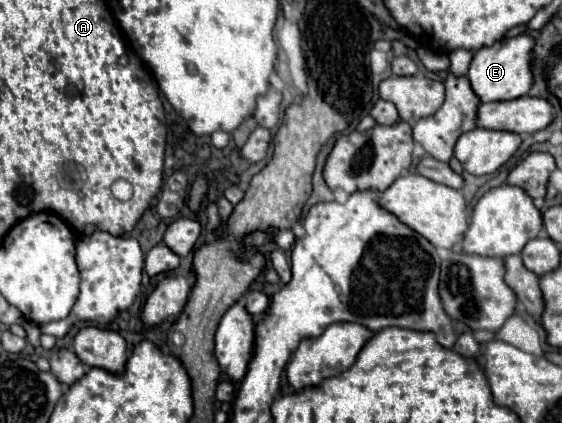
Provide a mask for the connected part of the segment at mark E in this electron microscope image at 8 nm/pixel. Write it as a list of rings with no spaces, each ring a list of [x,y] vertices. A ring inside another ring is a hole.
[[[519,34],[513,38],[503,38],[495,46],[481,48],[473,54],[473,62],[469,66],[467,78],[475,94],[481,98],[481,102],[513,100],[529,92],[529,88],[533,86],[533,72],[531,72],[531,62],[535,58],[533,48],[535,48],[535,38],[527,34]]]

